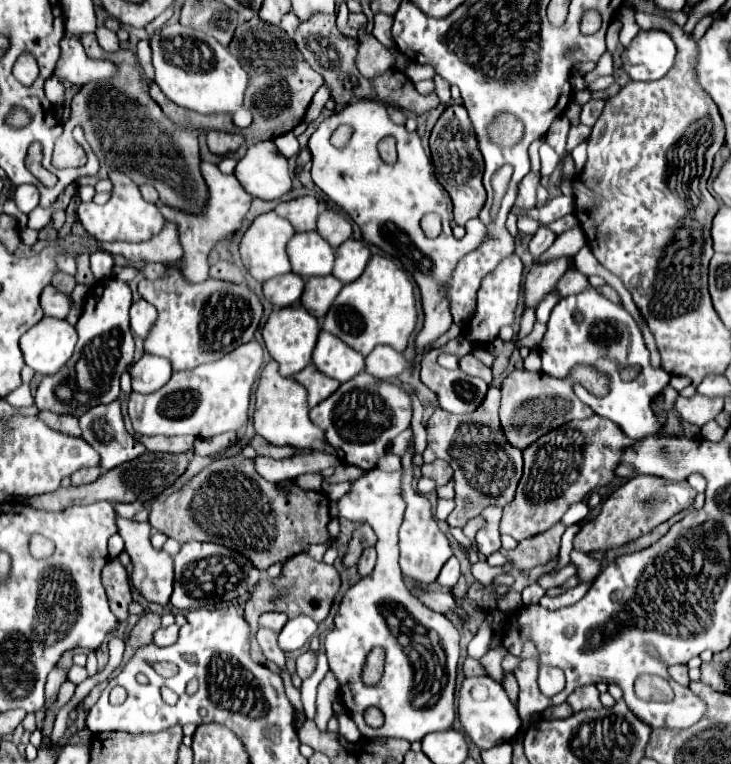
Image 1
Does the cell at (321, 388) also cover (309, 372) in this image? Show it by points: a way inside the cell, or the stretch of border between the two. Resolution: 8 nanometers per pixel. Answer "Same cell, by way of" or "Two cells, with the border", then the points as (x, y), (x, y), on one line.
Same cell, by way of (315, 379)

